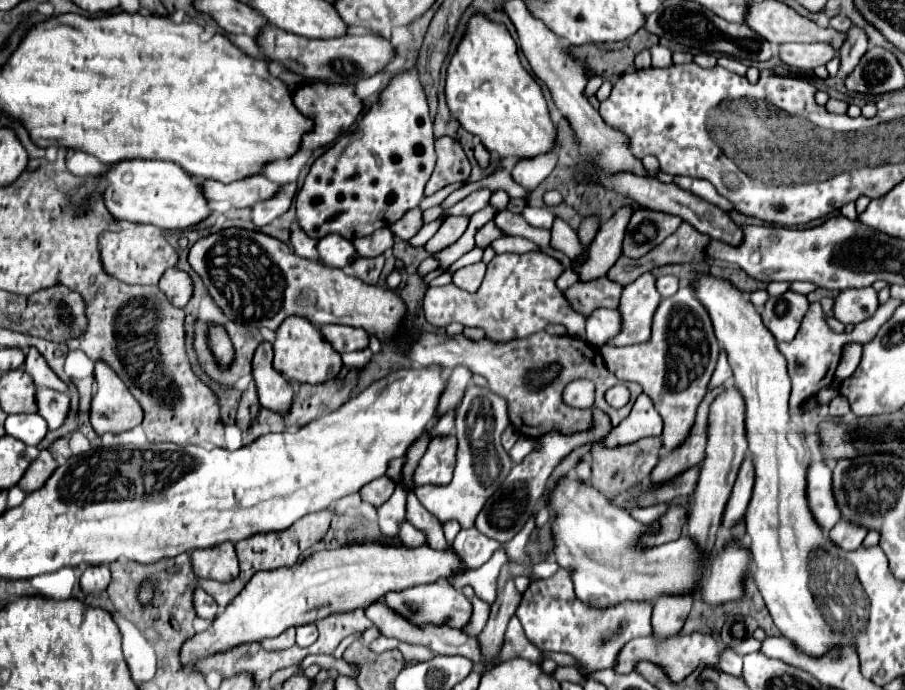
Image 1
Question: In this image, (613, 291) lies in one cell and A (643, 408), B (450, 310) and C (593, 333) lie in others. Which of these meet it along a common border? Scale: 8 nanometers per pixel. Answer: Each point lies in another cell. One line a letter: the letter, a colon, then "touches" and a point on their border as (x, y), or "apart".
A: apart
B: touches (572, 306)
C: touches (601, 307)

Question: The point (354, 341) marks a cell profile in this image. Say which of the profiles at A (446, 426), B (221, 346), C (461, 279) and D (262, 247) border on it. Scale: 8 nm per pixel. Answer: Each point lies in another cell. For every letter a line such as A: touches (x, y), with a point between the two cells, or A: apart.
A: apart
B: apart
C: apart
D: touches (347, 325)

